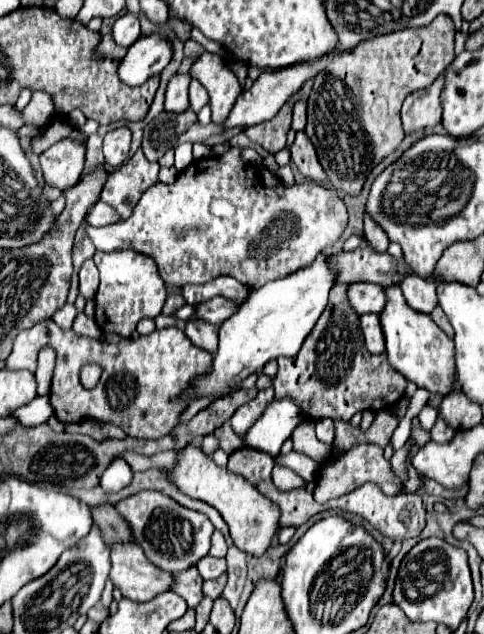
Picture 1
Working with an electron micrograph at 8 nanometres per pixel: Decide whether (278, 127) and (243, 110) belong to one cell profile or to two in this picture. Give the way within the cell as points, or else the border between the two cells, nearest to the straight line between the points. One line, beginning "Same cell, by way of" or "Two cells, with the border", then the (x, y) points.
Two cells, with the border (245, 128), (272, 120), (277, 115), (277, 112), (287, 103), (287, 100), (301, 88), (302, 83), (306, 82)

